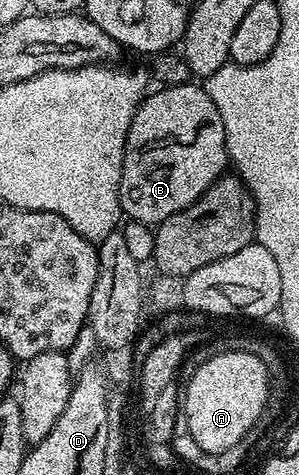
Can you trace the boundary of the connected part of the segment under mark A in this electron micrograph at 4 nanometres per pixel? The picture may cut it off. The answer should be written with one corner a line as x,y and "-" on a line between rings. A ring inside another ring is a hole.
247,351
223,352
211,356
197,370
188,375
189,383
183,386
183,416
187,420
187,428
191,428
191,436
195,436
195,444
199,444
202,454
215,454
227,451
239,444
248,434
248,430
259,419
265,410
270,395
269,374
258,356

